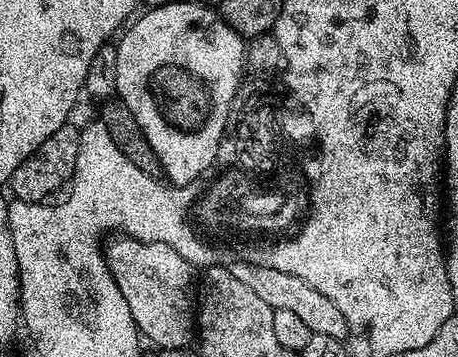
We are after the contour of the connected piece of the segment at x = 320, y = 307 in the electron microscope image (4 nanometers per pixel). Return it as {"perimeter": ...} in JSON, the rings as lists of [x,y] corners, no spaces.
{"perimeter":[[[234,261],[228,268],[231,275],[235,275],[235,279],[240,279],[248,289],[255,291],[255,295],[259,295],[259,299],[263,299],[263,303],[267,303],[273,310],[282,309],[293,312],[306,327],[311,327],[313,333],[331,335],[331,339],[340,341],[345,341],[350,336],[347,319],[343,319],[339,307],[335,307],[335,303],[331,303],[331,299],[327,299],[327,295],[315,291],[315,287],[311,287],[311,283],[303,283],[303,279],[299,279],[297,273],[279,271],[276,264],[273,263],[267,267],[259,267],[256,263]]]}

